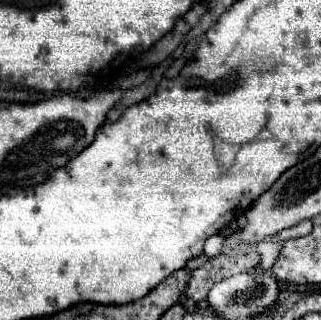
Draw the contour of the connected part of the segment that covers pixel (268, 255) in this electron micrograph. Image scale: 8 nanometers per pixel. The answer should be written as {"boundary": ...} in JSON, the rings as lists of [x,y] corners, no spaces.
{"boundary":[[[266,238],[258,244],[258,254],[260,254],[260,266],[261,268],[268,272],[272,268],[272,264],[276,262],[278,258],[278,252],[280,252],[280,246],[282,242],[278,238]]]}

